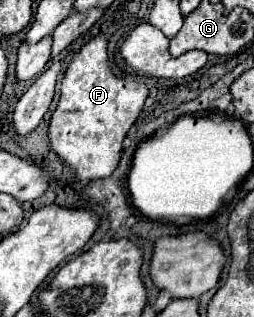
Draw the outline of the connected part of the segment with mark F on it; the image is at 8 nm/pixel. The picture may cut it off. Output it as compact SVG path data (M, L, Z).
M96 35L74 55L60 87L60 101L50 119L52 149L76 171L80 181L102 179L114 173L122 157L122 141L136 123L148 97L144 83L126 81L112 73L106 37Z

